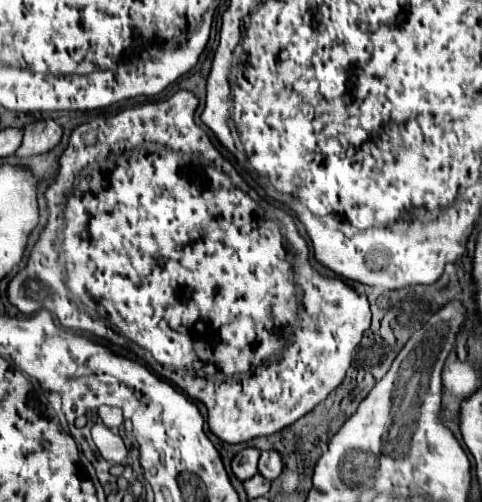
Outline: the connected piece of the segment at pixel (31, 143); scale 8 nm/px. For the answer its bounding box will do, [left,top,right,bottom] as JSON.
[16,120,62,158]

